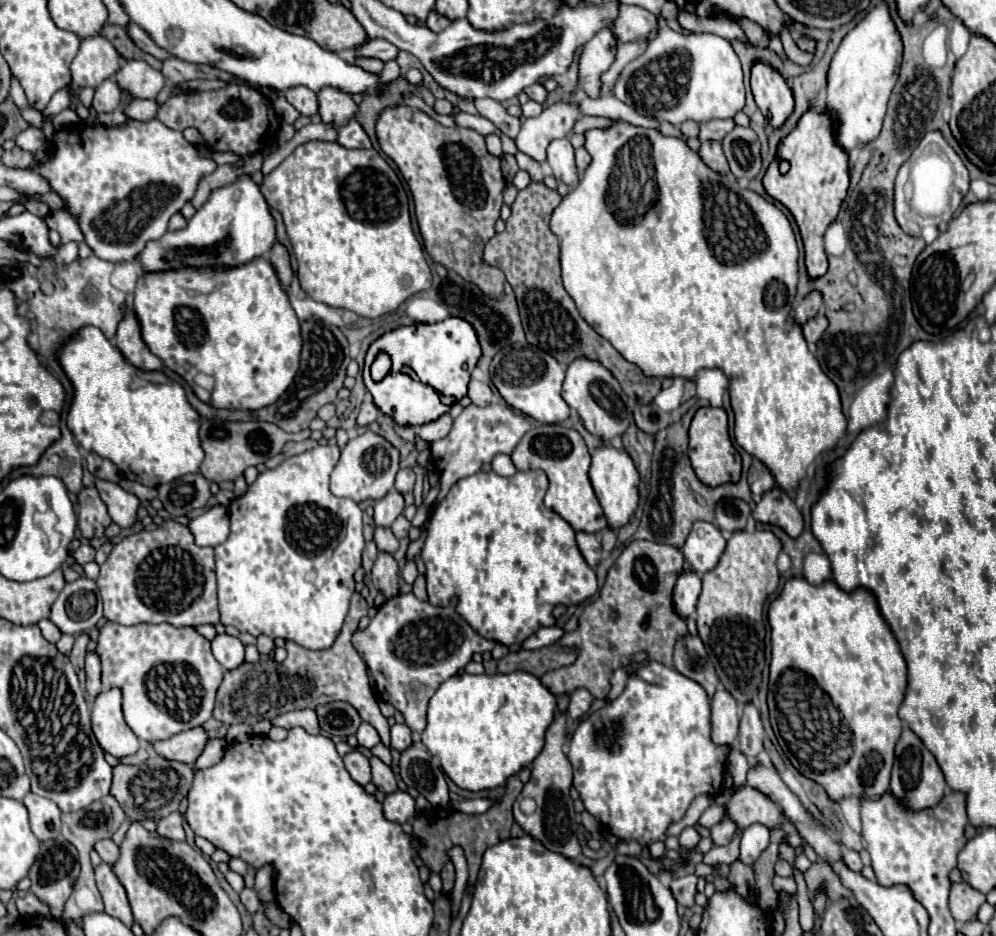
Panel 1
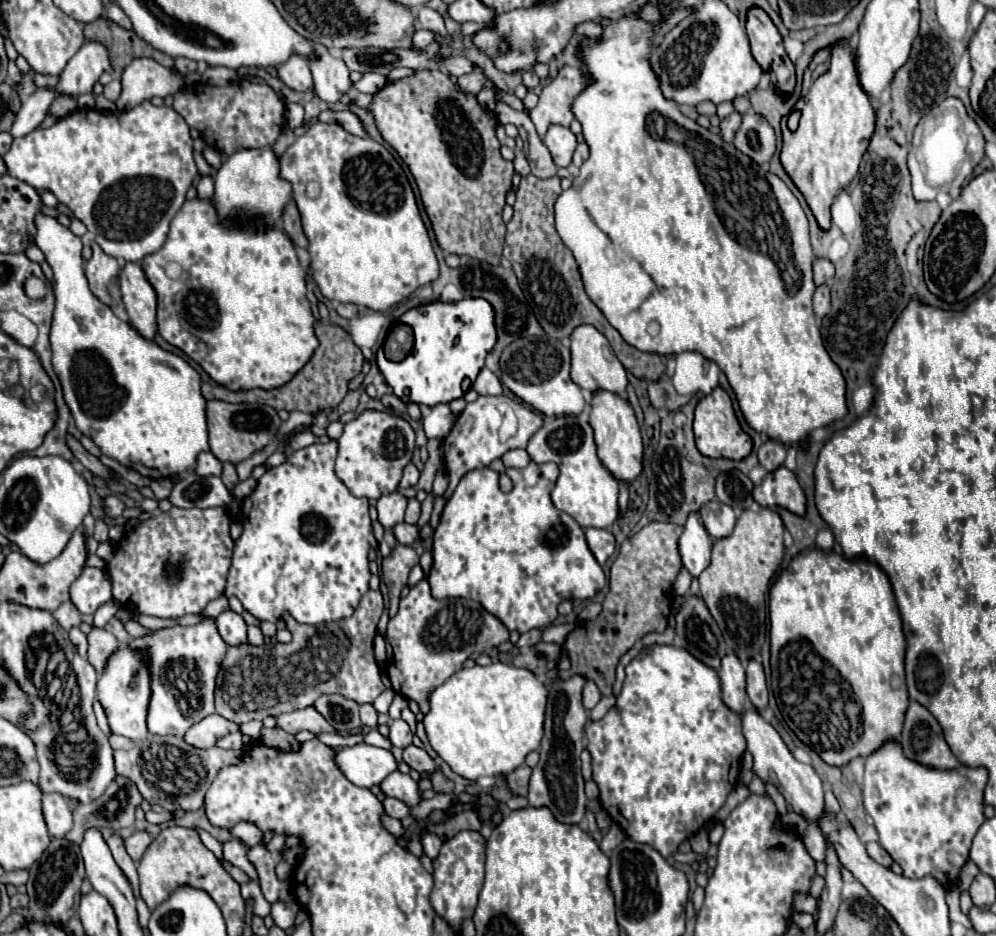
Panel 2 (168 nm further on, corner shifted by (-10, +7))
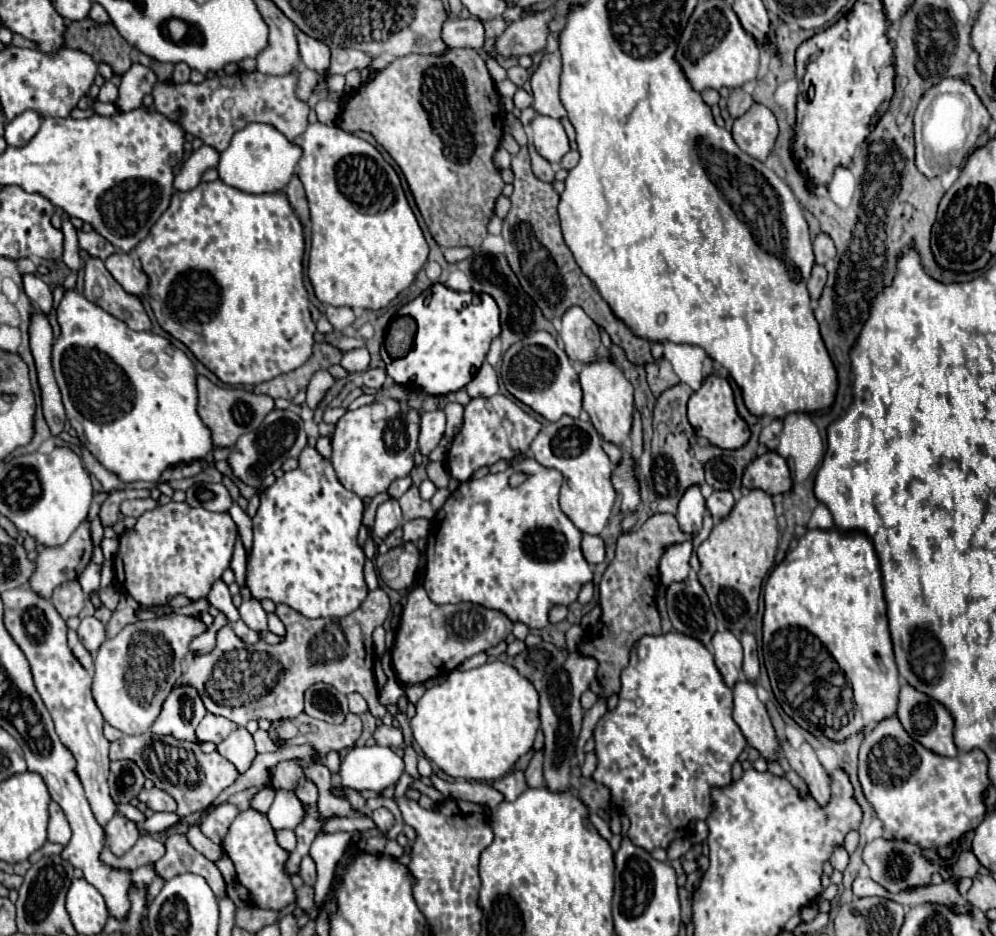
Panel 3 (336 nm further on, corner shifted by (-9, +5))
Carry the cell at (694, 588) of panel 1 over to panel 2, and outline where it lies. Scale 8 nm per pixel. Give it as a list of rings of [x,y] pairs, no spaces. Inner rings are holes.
[[[689,515],[683,535],[679,539],[679,555],[683,561],[683,567],[691,573],[691,577],[699,577],[709,567],[709,553],[711,553],[713,541],[703,529],[699,515]]]

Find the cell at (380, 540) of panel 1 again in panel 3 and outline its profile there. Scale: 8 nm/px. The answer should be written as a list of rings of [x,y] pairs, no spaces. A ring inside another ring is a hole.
[[[412,519],[404,523],[404,541],[416,543],[418,539],[424,539],[428,535],[430,521],[428,519]]]

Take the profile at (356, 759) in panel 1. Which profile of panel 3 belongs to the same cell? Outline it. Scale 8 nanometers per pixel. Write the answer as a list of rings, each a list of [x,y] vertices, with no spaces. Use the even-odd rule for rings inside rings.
[[[354,747],[340,765],[340,779],[356,791],[376,791],[398,783],[404,773],[404,761],[390,747]]]

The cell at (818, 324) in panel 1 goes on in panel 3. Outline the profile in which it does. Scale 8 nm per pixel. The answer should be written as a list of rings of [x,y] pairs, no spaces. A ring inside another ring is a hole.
[[[814,263],[812,275],[810,275],[810,281],[808,281],[810,297],[812,297],[812,299],[818,299],[820,293],[822,293],[822,289],[824,289],[824,285],[826,285],[826,267]]]

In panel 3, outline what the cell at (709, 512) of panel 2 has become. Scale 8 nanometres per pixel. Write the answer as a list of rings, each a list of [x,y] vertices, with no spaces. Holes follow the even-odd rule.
[[[712,491],[712,495],[706,499],[706,507],[710,509],[714,519],[722,519],[730,513],[734,505],[732,491]]]

